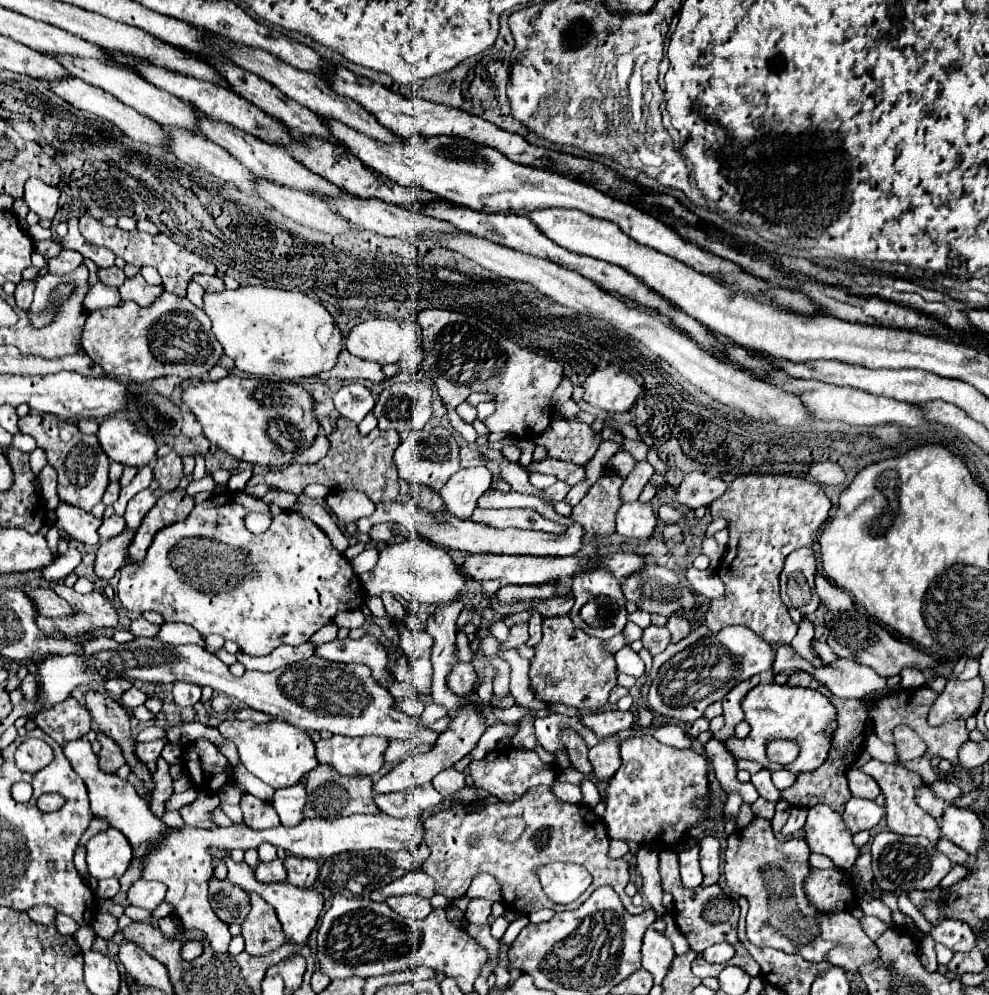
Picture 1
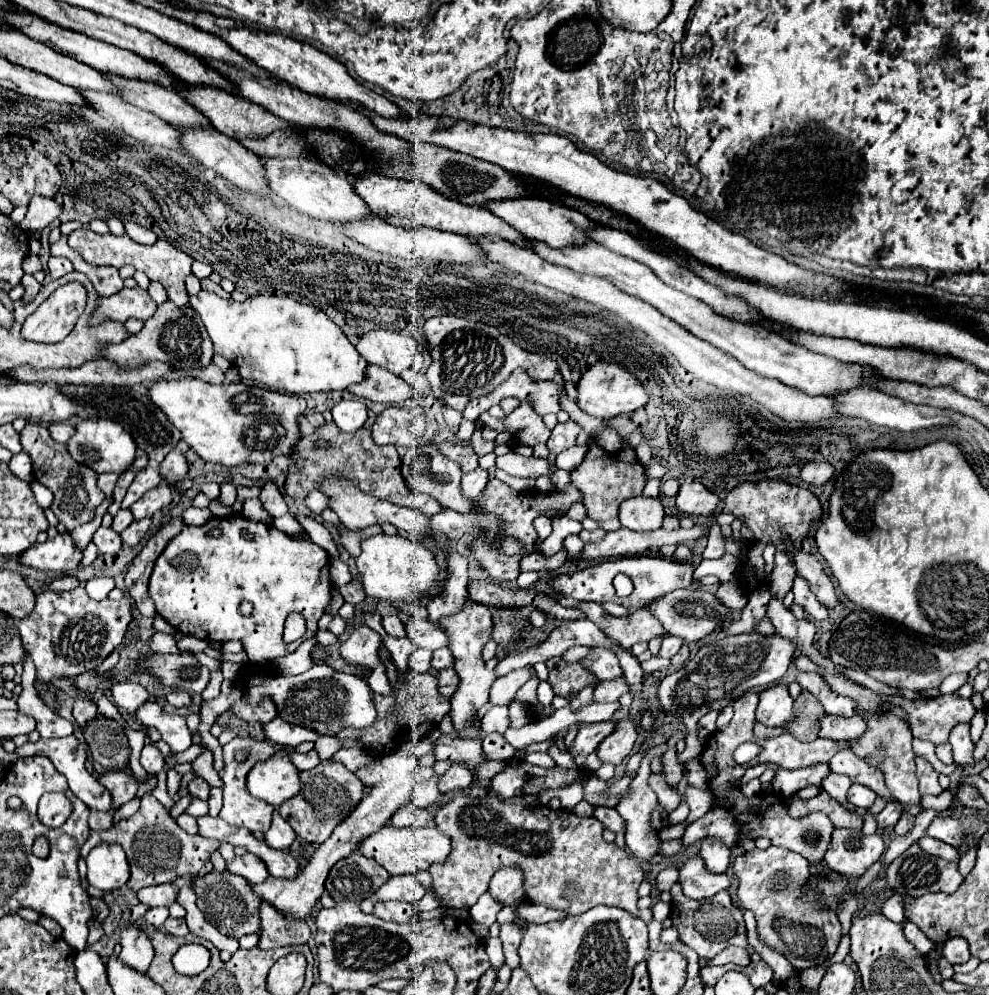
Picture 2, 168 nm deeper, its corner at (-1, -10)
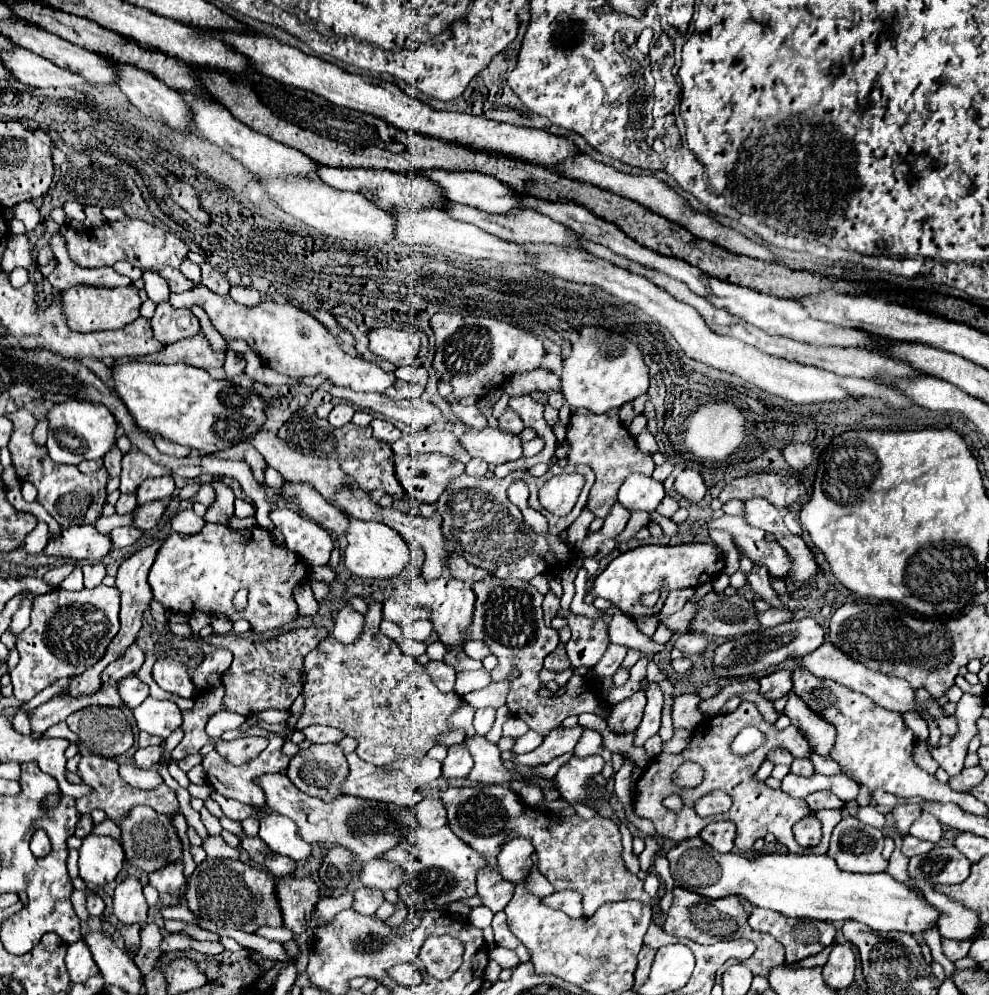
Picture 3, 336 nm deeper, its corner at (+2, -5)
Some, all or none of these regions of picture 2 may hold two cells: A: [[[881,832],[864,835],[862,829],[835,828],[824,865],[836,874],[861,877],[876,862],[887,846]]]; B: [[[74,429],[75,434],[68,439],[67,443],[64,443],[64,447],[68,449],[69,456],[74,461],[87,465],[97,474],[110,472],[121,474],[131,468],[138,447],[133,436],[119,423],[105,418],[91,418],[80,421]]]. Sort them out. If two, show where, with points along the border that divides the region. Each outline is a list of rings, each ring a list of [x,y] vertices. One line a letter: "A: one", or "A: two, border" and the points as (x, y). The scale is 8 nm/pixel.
A: one
B: one

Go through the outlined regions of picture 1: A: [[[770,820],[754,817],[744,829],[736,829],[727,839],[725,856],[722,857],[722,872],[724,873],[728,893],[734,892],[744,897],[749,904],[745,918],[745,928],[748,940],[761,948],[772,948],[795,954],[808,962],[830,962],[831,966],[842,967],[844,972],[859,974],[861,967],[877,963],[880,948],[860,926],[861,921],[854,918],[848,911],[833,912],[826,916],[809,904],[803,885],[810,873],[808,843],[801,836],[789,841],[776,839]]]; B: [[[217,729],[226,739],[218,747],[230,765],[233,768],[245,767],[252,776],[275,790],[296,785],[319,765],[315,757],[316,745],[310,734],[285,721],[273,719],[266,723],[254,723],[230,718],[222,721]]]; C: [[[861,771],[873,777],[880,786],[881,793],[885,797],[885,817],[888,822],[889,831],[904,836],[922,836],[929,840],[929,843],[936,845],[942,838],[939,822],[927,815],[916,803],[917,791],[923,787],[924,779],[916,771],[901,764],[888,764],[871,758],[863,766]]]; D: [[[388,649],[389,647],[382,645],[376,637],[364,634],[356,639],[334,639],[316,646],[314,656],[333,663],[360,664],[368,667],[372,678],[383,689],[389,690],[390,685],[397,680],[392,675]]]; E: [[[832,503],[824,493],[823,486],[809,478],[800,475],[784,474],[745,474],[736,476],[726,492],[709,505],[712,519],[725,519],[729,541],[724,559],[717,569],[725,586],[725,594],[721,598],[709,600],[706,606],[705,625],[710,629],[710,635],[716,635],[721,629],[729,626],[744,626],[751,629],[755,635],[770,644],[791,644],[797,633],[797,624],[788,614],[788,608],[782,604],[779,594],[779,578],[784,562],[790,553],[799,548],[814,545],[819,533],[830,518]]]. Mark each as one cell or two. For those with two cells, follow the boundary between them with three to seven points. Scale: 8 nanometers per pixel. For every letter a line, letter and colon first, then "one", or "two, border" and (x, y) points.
A: one
B: two, border (226, 739), (237, 748), (241, 764)
C: one
D: one
E: one

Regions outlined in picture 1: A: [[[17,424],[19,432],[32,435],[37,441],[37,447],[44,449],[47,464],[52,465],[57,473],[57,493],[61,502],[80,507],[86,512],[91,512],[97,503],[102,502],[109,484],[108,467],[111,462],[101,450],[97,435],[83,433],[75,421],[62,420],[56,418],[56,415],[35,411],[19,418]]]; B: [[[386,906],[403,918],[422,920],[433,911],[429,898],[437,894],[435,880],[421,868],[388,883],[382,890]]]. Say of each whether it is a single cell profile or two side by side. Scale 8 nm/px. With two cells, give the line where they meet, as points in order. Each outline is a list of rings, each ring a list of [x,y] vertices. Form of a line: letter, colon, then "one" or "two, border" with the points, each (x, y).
A: one
B: two, border (385, 898), (387, 896), (409, 893), (424, 895), (428, 898)

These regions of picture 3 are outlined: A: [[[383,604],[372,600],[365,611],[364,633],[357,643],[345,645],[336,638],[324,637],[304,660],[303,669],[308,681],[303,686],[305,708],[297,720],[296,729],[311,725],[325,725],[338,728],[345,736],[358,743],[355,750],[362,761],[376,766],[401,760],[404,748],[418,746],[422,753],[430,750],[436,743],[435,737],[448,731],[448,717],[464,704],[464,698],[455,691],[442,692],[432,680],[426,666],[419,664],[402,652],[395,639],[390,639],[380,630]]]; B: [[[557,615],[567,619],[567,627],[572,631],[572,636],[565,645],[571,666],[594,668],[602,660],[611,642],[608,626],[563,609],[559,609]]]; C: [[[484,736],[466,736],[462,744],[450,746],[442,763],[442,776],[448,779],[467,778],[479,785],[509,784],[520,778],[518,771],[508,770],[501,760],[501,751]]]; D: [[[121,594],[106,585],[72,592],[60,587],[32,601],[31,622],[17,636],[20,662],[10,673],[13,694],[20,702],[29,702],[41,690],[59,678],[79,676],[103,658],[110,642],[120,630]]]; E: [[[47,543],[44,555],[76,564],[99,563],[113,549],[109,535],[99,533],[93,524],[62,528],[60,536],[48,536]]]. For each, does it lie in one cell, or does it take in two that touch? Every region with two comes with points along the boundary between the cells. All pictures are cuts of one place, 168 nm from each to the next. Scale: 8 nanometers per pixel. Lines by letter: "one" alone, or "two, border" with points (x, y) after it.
A: one
B: one
C: two, border (462, 744), (473, 762), (470, 776)
D: one
E: one

